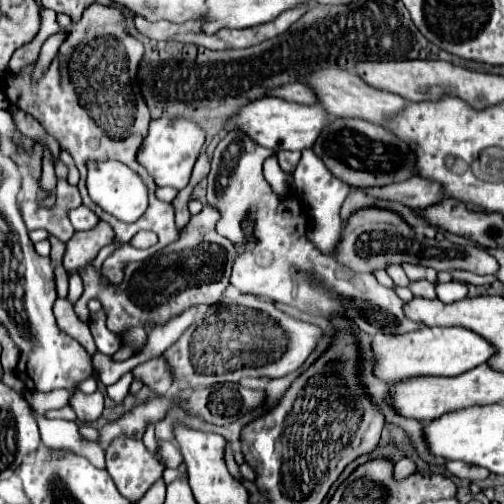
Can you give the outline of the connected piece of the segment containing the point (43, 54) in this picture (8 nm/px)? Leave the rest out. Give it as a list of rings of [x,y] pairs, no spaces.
[[[60,30],[58,34],[54,34],[54,36],[50,36],[44,44],[42,44],[42,50],[40,50],[40,56],[38,56],[38,60],[36,60],[36,64],[34,64],[34,82],[42,76],[42,72],[48,68],[48,64],[52,62],[52,58],[58,54],[58,48],[60,48],[60,44],[62,44],[62,34],[64,34],[64,30]]]

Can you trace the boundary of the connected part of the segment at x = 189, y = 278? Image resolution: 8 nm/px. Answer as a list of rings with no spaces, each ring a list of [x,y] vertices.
[[[204,206],[200,214],[190,216],[190,222],[180,230],[178,240],[146,258],[144,262],[136,262],[126,266],[124,280],[118,286],[112,286],[102,278],[102,274],[92,266],[92,260],[106,244],[112,244],[112,228],[106,222],[100,222],[96,228],[88,232],[76,232],[68,244],[64,254],[64,268],[68,272],[78,272],[84,280],[82,298],[74,304],[74,311],[80,320],[87,322],[90,311],[88,300],[96,298],[102,302],[106,312],[108,328],[122,336],[122,332],[130,326],[156,322],[166,324],[172,316],[178,316],[184,308],[196,304],[216,304],[228,284],[228,276],[234,260],[234,244],[216,232],[216,222],[220,214],[212,206]]]

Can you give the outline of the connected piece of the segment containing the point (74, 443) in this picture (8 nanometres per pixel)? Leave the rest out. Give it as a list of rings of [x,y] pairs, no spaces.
[[[34,412],[40,428],[42,442],[50,448],[70,448],[76,454],[86,456],[96,468],[104,468],[104,450],[90,440],[84,440],[78,432],[76,422],[66,422],[66,420],[48,420],[46,416],[38,416]]]

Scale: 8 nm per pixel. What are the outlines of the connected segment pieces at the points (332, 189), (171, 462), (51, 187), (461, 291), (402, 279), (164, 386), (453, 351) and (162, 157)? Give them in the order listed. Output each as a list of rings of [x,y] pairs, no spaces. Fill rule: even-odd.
[[[306,150],[302,152],[302,158],[298,162],[298,174],[294,170],[292,174],[294,178],[294,186],[298,190],[298,194],[302,196],[302,200],[308,204],[310,214],[312,214],[312,222],[314,222],[314,230],[308,232],[308,238],[324,252],[334,256],[336,248],[338,248],[338,240],[340,240],[340,206],[346,200],[346,196],[354,190],[354,186],[350,184],[342,184],[342,180],[338,180],[336,176],[330,176],[330,170],[322,164],[322,160],[312,152]],[[314,208],[314,210],[312,210]]]
[[[158,442],[160,444],[160,454],[164,458],[164,462],[168,464],[168,468],[176,468],[182,462],[182,456],[178,452],[178,448],[170,442]]]
[[[42,159],[42,175],[40,179],[40,187],[46,191],[54,191],[57,184],[54,165],[50,160]]]
[[[448,282],[448,284],[436,284],[436,294],[442,302],[450,304],[454,300],[462,300],[468,296],[468,286],[464,282]]]
[[[388,266],[386,272],[388,272],[388,276],[394,280],[394,284],[400,284],[400,286],[408,286],[408,284],[410,284],[408,276],[404,274],[404,270],[402,270],[400,266]]]
[[[164,358],[148,360],[148,362],[140,364],[140,366],[136,366],[132,370],[132,376],[136,380],[142,380],[144,386],[148,386],[158,396],[164,396],[172,386],[172,374],[170,374],[170,368],[168,368]]]
[[[420,328],[418,332],[406,332],[406,336],[386,336],[378,332],[372,336],[372,374],[384,382],[398,382],[410,376],[458,376],[480,364],[484,364],[494,348],[482,336],[466,328]]]
[[[178,118],[178,120],[154,120],[148,128],[148,134],[144,136],[142,148],[138,150],[138,162],[150,172],[156,186],[170,186],[176,190],[182,190],[188,186],[194,162],[200,154],[200,148],[204,144],[204,132],[194,122]]]

